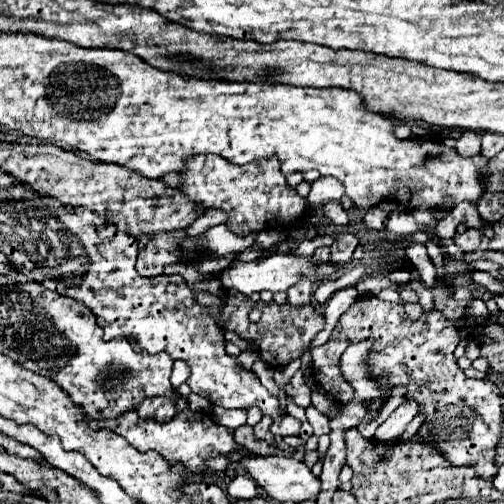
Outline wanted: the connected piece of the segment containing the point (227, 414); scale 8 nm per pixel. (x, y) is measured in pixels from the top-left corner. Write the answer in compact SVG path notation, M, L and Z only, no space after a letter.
M213 407L215 409L215 413L213 413L213 417L217 419L217 423L223 423L227 429L231 429L231 431L235 431L237 427L241 427L241 425L245 425L245 409L223 409L223 407Z

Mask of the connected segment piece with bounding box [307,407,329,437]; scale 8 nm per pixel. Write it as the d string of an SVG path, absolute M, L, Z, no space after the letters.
M307 407L307 421L313 425L317 437L321 437L321 427L329 427L329 417L321 415L315 407Z

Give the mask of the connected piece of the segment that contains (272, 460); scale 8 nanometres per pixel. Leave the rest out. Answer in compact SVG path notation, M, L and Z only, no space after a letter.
M247 455L241 459L247 475L273 499L295 501L315 499L321 491L321 481L311 473L311 469L297 461L285 457L259 457Z

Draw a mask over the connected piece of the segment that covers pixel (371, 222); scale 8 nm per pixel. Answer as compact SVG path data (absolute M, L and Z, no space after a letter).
M375 207L375 209L371 209L371 211L367 211L367 215L365 215L365 225L369 227L369 229L385 229L385 225L387 225L387 209L383 211L383 209L379 209L379 207Z

